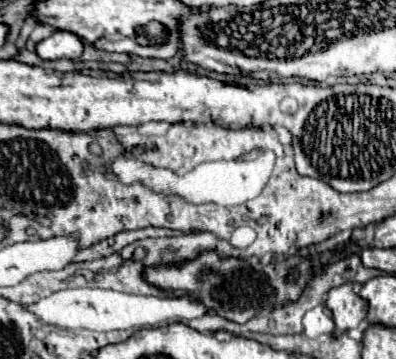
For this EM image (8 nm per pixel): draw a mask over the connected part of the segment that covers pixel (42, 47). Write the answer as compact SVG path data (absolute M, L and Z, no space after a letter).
M56 31L54 35L42 39L36 45L36 53L40 59L78 59L82 55L84 43L80 41L80 37L76 37L74 33L68 31Z

